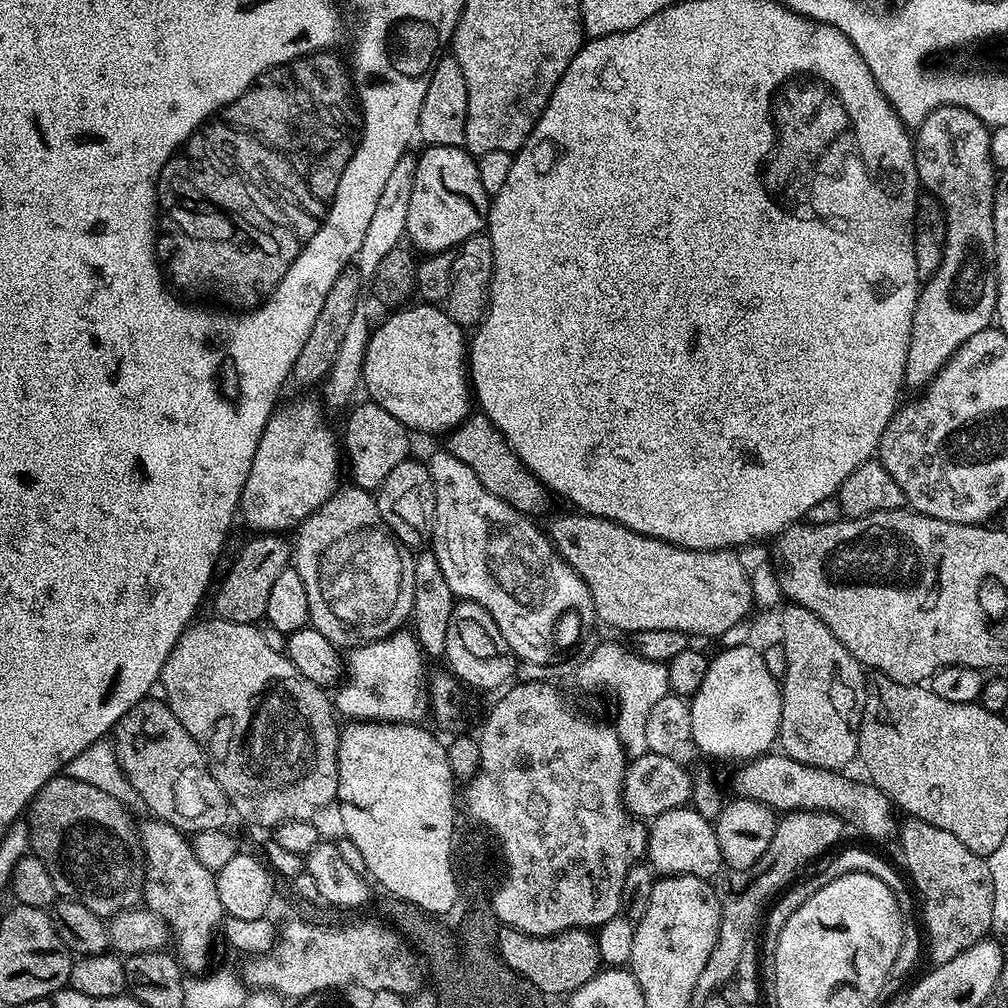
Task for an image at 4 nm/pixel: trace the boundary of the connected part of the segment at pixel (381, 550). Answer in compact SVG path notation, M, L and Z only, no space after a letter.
M341 487L315 514L303 520L296 534L294 567L306 590L308 619L318 634L341 650L351 650L361 644L384 640L409 623L414 606L416 556L413 549L392 535L380 517L376 497L369 489Z

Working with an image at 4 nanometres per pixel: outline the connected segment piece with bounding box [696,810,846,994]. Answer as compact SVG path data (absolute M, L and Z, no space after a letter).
M797 810L781 815L777 819L774 838L766 854L762 854L762 858L757 862L754 871L748 875L737 875L736 884L728 880L716 888L716 896L720 899L720 933L718 942L714 950L710 950L710 958L698 978L697 993L715 993L720 989L718 987L727 980L729 983L735 977L738 962L742 959L742 949L748 940L757 935L756 923L759 920L761 923L762 913L769 907L770 901L789 887L805 871L803 868L811 860L818 859L827 848L835 849L841 843L839 840L844 828L846 829L845 821L830 818L827 812Z

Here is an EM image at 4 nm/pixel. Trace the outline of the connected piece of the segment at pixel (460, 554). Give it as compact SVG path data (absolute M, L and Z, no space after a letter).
M446 450L436 452L432 457L426 460L428 473L434 482L434 522L432 523L432 536L434 537L434 551L438 560L438 566L441 567L442 573L445 574L446 580L449 582L450 590L454 597L460 600L473 600L475 604L480 604L490 614L490 618L494 618L494 622L498 622L498 630L502 630L502 638L506 638L506 642L516 653L520 660L529 660L532 663L551 664L554 656L552 651L556 648L556 623L563 618L567 612L573 612L582 623L593 623L596 620L596 611L594 610L594 602L590 598L590 590L584 585L584 580L575 572L565 560L560 557L556 549L552 547L552 541L548 539L548 533L543 527L539 528L537 521L530 516L524 516L518 510L514 510L514 506L510 506L506 502L502 502L502 498L494 498L494 494L490 494L490 490L486 490L486 486L482 486L482 482L478 482L478 478L474 478L474 470L470 470L470 466L466 466L466 462L458 462L458 458L454 458Z

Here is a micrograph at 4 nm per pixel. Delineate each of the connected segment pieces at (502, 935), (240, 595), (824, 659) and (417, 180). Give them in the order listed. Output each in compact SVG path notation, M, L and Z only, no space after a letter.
M501 927L496 933L496 950L517 976L526 978L545 997L567 997L578 986L590 982L601 971L599 944L591 931L571 928L553 936L531 936L517 928Z
M256 534L253 537L253 540L237 554L236 561L229 566L228 573L225 574L224 581L221 582L220 589L216 592L215 615L226 622L259 625L266 617L266 606L270 602L270 590L278 579L278 574L282 574L282 570L289 567L290 564L290 544L289 541L287 544L281 535Z
M792 604L780 612L782 620L782 640L786 650L786 674L782 678L780 701L780 734L778 744L783 755L791 760L802 762L815 768L831 768L833 770L847 769L851 760L858 756L858 738L860 737L860 719L864 713L864 697L866 695L865 669L855 658L830 634L826 622L818 618L810 610Z
M437 144L423 150L425 152L419 153L416 161L410 214L406 218L406 236L421 248L421 253L447 252L485 231L490 197L486 190L482 190L478 166L471 152L463 147L451 148Z

